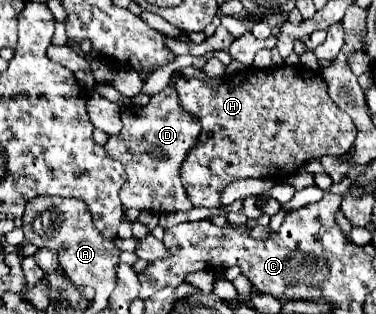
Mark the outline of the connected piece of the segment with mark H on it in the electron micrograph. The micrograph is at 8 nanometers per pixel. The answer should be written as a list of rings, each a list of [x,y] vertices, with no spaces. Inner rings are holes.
[[[303,64],[297,66],[271,66],[271,68],[243,68],[237,74],[229,74],[217,88],[207,88],[197,78],[181,76],[175,82],[179,104],[185,112],[195,116],[201,124],[197,144],[187,152],[181,164],[183,188],[197,208],[219,208],[221,192],[241,178],[287,178],[309,160],[319,160],[325,154],[343,156],[349,152],[355,140],[355,124],[349,114],[341,112],[337,104],[327,96],[327,82]]]

